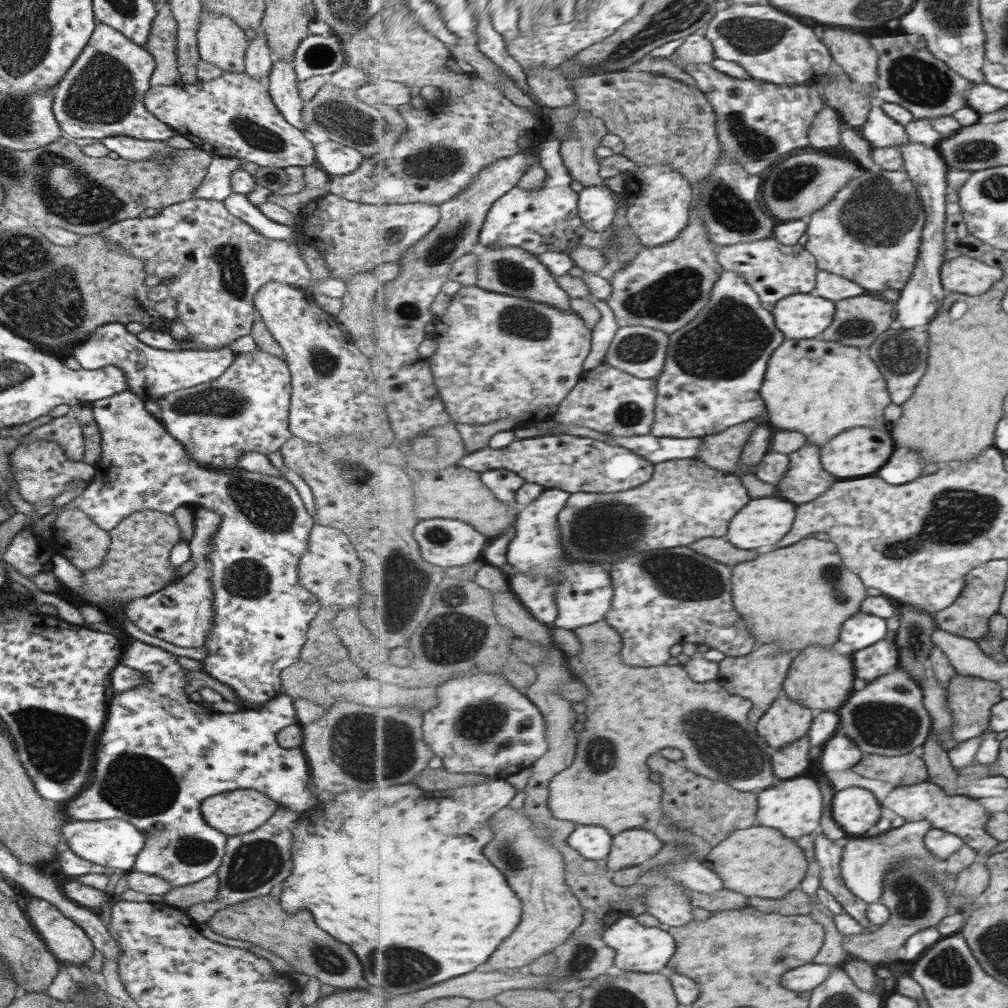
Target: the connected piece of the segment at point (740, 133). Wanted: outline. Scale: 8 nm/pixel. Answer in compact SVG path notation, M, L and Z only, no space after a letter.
M711 63L687 65L686 71L697 80L697 88L703 91L708 101L714 106L717 115L718 138L729 158L739 162L747 172L758 175L767 170L773 162L795 154L810 146L810 130L818 112L826 107L822 90L806 84L782 85L768 81L758 81L753 77L748 79L732 78L723 74Z

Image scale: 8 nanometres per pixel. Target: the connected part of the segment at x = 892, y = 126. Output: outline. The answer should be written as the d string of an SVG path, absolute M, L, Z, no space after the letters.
M880 102L872 108L861 134L873 148L901 147L910 142L906 126L891 119Z

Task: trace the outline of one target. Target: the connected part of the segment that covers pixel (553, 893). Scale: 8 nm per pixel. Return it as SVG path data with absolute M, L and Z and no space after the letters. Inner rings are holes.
M507 805L496 812L489 821L495 838L489 842L487 852L495 854L495 864L499 864L501 872L511 880L511 888L523 896L523 928L495 952L495 958L485 964L485 970L503 970L503 968L521 968L541 958L546 952L556 953L557 948L566 944L577 926L583 922L585 910L581 902L575 898L571 888L565 884L565 860L561 851L547 839L540 837L534 822L521 807L513 809ZM537 936L537 938L527 938Z

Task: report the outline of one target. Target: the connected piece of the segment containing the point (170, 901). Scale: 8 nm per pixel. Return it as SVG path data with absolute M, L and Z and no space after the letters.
M212 872L211 876L207 876L207 878L191 884L173 887L167 894L163 895L162 902L185 911L191 905L200 902L216 901L217 889L218 879L216 872Z

